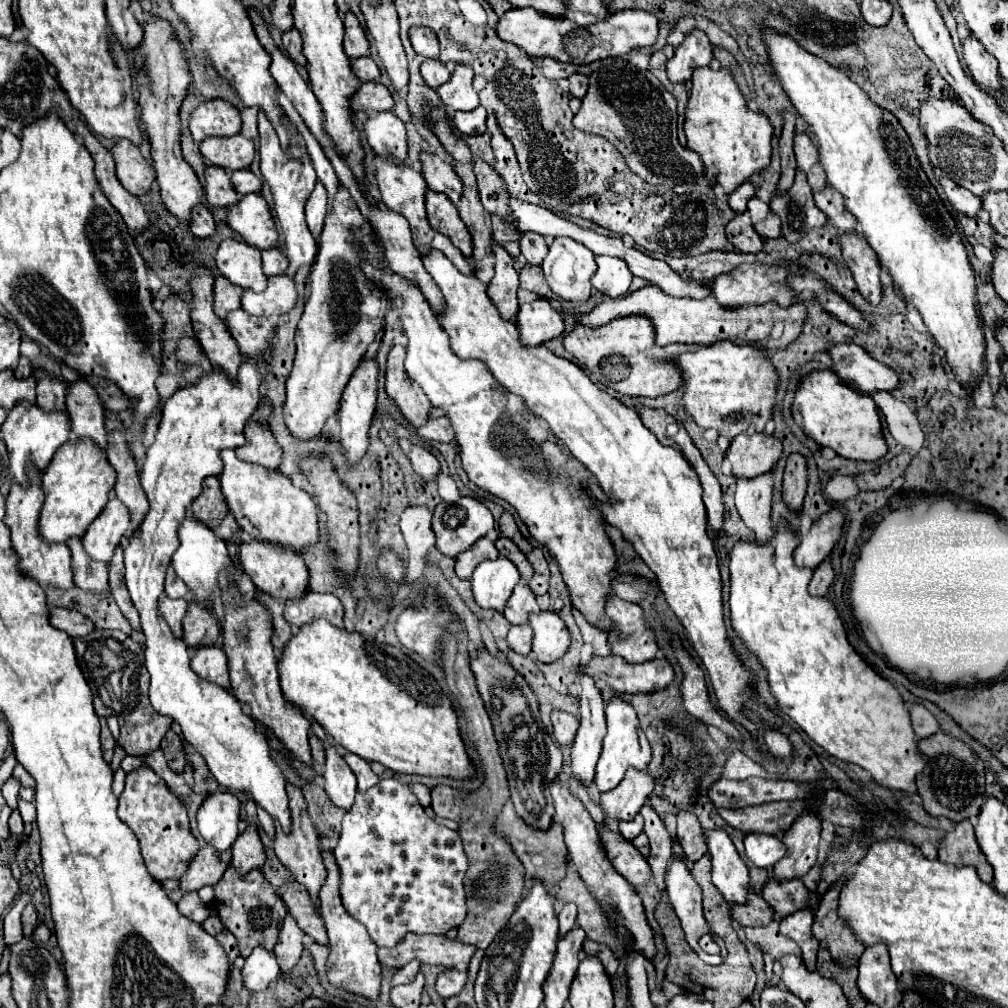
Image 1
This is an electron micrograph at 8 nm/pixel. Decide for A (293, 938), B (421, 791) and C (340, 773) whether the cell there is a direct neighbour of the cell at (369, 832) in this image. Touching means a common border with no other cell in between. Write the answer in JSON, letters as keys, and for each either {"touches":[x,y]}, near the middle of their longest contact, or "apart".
{"A":"apart","B":{"touches":[415,797]},"C":{"touches":[353,802]}}

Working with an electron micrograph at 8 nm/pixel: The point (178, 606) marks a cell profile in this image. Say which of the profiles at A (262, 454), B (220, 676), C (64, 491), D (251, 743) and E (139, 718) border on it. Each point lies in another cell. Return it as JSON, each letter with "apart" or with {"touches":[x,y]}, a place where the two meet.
{"A":"apart","B":"apart","C":"apart","D":{"touches":[165,620]},"E":"apart"}

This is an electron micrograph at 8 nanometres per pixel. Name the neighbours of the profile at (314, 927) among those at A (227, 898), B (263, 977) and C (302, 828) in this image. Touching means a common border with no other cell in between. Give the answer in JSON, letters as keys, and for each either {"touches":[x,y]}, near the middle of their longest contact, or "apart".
{"A":{"touches":[281,900]},"B":"apart","C":{"touches":[307,893]}}

